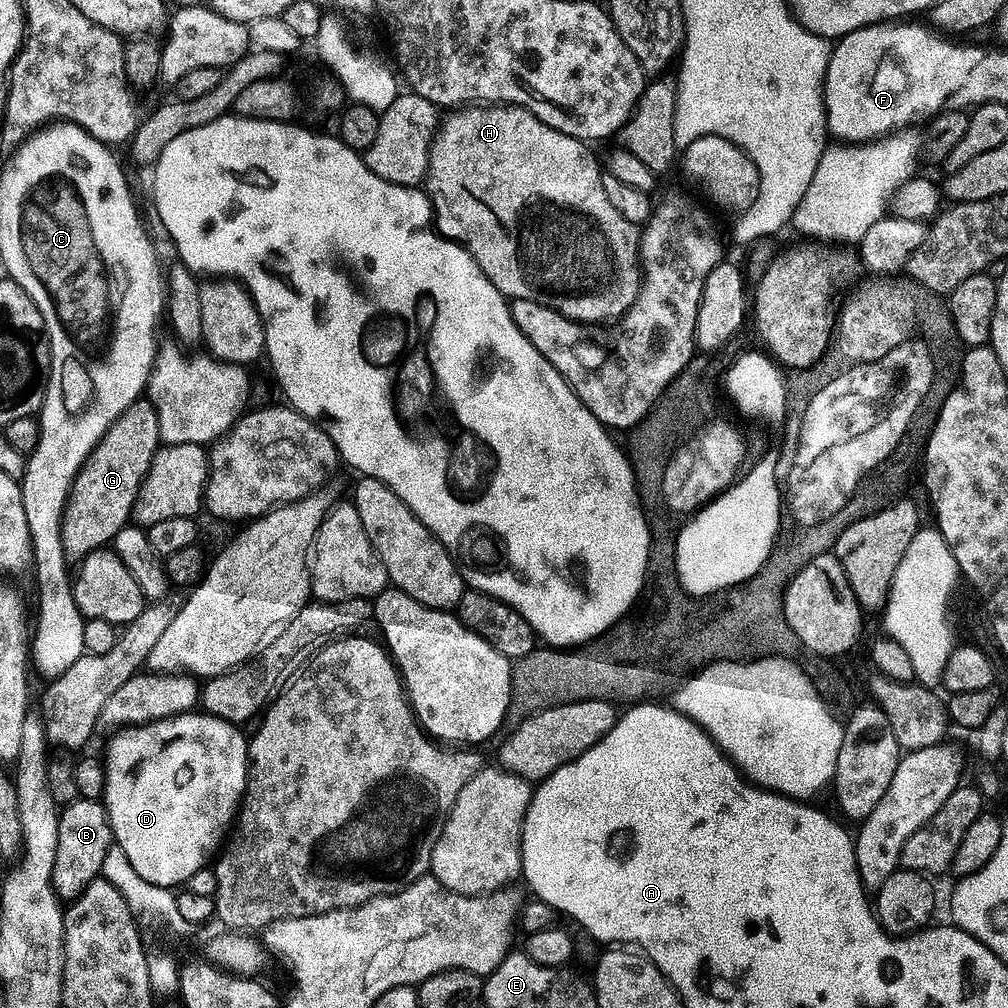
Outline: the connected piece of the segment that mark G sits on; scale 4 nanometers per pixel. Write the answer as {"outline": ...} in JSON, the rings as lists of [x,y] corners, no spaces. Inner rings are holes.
{"outline":[[[141,398],[131,404],[112,423],[112,429],[100,439],[99,446],[88,457],[88,461],[84,463],[84,467],[80,469],[80,473],[72,485],[72,491],[68,494],[68,502],[64,505],[64,518],[60,526],[65,553],[87,554],[101,551],[105,545],[104,542],[111,543],[121,528],[129,527],[136,508],[136,498],[161,447],[158,414],[154,410],[151,400]]]}

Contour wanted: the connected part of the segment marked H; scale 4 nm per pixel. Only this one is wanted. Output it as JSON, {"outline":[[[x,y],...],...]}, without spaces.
{"outline":[[[464,106],[449,116],[452,117],[449,120],[447,117],[441,123],[440,131],[432,142],[426,181],[426,195],[432,202],[434,213],[434,228],[445,240],[453,245],[461,244],[475,257],[479,257],[480,252],[490,246],[507,247],[510,242],[508,232],[516,231],[523,209],[538,198],[549,198],[559,209],[572,204],[574,208],[596,216],[601,228],[608,234],[608,239],[612,240],[615,252],[620,252],[624,260],[632,260],[632,252],[640,252],[642,228],[622,218],[617,207],[610,202],[601,161],[596,161],[588,153],[589,145],[585,141],[575,140],[546,126],[546,122],[534,118],[534,114],[524,108]]]}

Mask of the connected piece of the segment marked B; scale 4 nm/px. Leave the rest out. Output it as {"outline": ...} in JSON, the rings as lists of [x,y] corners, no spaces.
{"outline":[[[76,798],[76,801],[69,808],[65,807],[61,811],[60,821],[58,822],[58,854],[54,858],[54,874],[52,875],[52,889],[55,890],[61,901],[77,900],[93,882],[101,879],[103,863],[106,862],[106,856],[113,845],[114,837],[110,826],[110,818],[100,800]]]}

